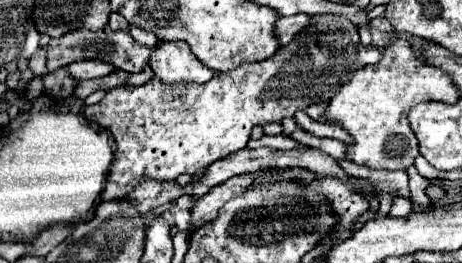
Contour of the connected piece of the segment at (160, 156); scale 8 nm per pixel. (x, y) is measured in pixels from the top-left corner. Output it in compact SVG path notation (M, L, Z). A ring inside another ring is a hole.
M312 16L312 26L302 30L288 46L282 46L274 58L256 64L242 64L226 74L214 74L210 82L200 86L172 88L158 82L158 78L144 86L116 86L98 104L86 106L84 116L88 122L98 124L114 134L116 152L108 180L114 180L122 186L140 176L176 180L180 174L200 174L212 162L246 148L254 126L280 122L286 116L292 118L298 110L306 110L310 104L328 102L350 80L354 70L380 62L380 56L382 50L376 46L364 46L360 42L358 28L346 16Z

